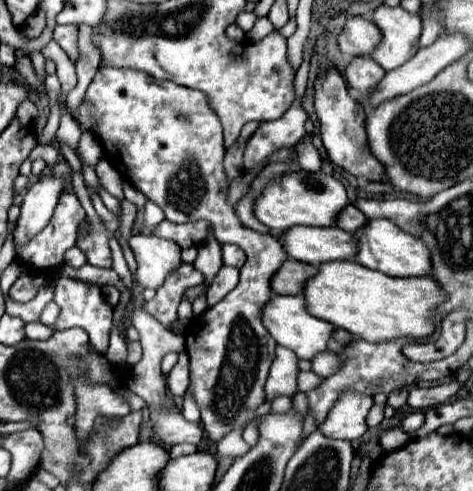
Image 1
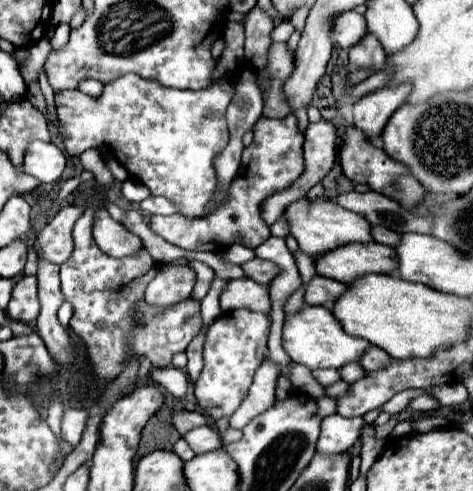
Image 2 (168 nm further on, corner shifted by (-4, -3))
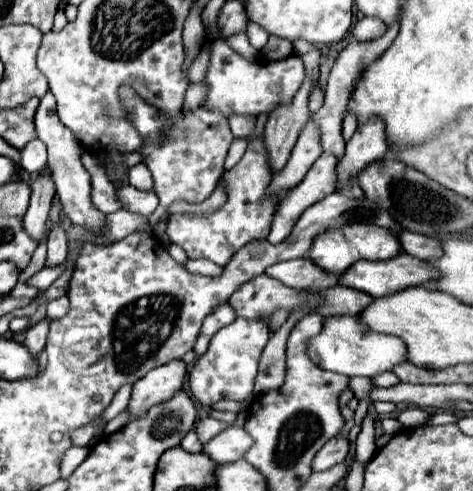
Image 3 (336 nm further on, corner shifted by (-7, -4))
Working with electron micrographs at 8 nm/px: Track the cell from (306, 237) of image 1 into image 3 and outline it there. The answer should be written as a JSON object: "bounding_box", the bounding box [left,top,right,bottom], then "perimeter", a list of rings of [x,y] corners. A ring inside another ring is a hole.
{"bounding_box":[340,253,436,297],"perimeter":[[[400,253],[392,259],[386,259],[386,261],[368,261],[368,259],[360,259],[360,263],[348,267],[348,271],[344,271],[340,275],[340,283],[344,287],[352,287],[352,289],[358,289],[358,291],[364,291],[372,297],[384,297],[384,295],[390,295],[390,293],[396,293],[404,287],[412,287],[412,285],[428,285],[428,281],[432,281],[436,277],[436,271],[426,263],[426,261],[420,261],[412,255],[406,255],[406,253]]]}

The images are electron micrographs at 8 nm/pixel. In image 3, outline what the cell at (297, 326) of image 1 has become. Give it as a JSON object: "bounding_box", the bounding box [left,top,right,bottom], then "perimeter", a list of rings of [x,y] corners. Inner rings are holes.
{"bounding_box":[306,315,406,377],"perimeter":[[[334,315],[326,317],[322,331],[306,341],[306,351],[312,363],[326,371],[334,371],[346,377],[372,377],[384,371],[390,371],[394,365],[406,361],[406,347],[398,337],[392,335],[378,335],[370,331],[366,325],[362,325],[356,317],[350,315]]]}

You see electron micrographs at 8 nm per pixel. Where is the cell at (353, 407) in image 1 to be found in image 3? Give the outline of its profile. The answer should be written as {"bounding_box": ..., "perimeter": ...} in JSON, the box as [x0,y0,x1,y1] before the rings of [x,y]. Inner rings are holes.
{"bounding_box":[312,437,348,471],"perimeter":[[[332,437],[324,447],[316,453],[312,461],[312,471],[324,471],[334,467],[336,463],[342,463],[348,455],[348,441],[344,437]]]}

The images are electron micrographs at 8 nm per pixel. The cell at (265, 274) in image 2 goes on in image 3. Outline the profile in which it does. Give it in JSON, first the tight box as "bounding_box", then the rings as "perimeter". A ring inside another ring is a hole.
{"bounding_box":[266,259,338,289],"perimeter":[[[294,259],[294,261],[284,261],[268,267],[266,275],[282,281],[286,287],[292,289],[328,289],[334,287],[338,281],[338,275],[328,275],[320,267],[316,267],[310,259]]]}

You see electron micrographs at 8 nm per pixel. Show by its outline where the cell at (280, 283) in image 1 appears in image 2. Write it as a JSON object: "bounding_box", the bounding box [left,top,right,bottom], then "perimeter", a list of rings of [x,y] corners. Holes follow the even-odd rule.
{"bounding_box":[305,276,347,306],"perimeter":[[[315,276],[305,292],[305,302],[309,306],[329,306],[333,304],[343,292],[347,290],[347,284],[341,284],[331,278],[321,278]]]}

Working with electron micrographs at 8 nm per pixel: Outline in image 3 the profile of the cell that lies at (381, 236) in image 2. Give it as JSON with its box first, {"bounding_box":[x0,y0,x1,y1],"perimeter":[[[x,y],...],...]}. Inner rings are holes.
{"bounding_box":[396,231,442,261],"perimeter":[[[398,231],[396,237],[400,241],[402,251],[406,251],[412,257],[426,261],[426,259],[442,255],[440,243],[434,237],[428,237],[428,235],[422,235],[422,233],[412,233],[412,231]]]}

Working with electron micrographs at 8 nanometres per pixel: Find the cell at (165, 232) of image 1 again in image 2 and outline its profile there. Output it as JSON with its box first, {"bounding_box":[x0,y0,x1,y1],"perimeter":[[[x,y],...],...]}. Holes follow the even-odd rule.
{"bounding_box":[151,118,305,252],"perimeter":[[[261,118],[255,128],[253,128],[253,142],[251,146],[247,146],[243,150],[243,162],[241,162],[241,174],[237,176],[237,180],[231,182],[231,188],[229,188],[229,196],[225,200],[225,204],[209,214],[209,216],[203,216],[203,218],[185,218],[185,216],[153,216],[151,218],[151,230],[155,234],[159,234],[165,242],[173,244],[173,246],[179,246],[183,250],[191,250],[191,252],[207,252],[205,248],[213,248],[211,252],[215,252],[217,248],[223,248],[223,246],[231,246],[231,244],[243,244],[247,248],[257,248],[261,242],[265,242],[271,232],[269,232],[269,226],[265,224],[265,220],[261,218],[261,204],[275,192],[279,190],[285,190],[289,188],[305,170],[305,158],[303,158],[303,134],[299,132],[297,128],[297,118]]]}

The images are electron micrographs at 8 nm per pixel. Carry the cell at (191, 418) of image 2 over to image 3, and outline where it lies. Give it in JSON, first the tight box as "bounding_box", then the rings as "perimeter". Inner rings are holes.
{"bounding_box":[194,417,228,443],"perimeter":[[[204,417],[204,419],[196,421],[196,425],[194,425],[194,431],[196,431],[196,435],[198,435],[200,443],[206,443],[206,441],[210,441],[212,437],[216,437],[220,431],[224,431],[226,427],[228,427],[226,423],[222,423],[222,421],[216,421],[214,417]]]}

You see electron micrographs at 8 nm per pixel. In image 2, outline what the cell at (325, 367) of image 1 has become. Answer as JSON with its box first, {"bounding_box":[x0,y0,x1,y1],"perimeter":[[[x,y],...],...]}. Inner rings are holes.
{"bounding_box":[339,364,365,384],"perimeter":[[[359,364],[357,366],[347,366],[345,370],[339,370],[339,372],[341,372],[341,378],[349,384],[353,384],[353,382],[361,380],[361,376],[365,376],[365,370]]]}

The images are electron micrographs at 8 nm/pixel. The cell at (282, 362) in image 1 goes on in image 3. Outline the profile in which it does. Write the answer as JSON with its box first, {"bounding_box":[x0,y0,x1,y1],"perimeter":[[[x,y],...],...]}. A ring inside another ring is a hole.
{"bounding_box":[268,153,336,243],"perimeter":[[[322,153],[306,173],[302,183],[288,191],[286,197],[282,199],[272,221],[268,241],[282,243],[292,233],[292,227],[300,219],[302,211],[330,195],[334,189],[336,189],[336,157]]]}

